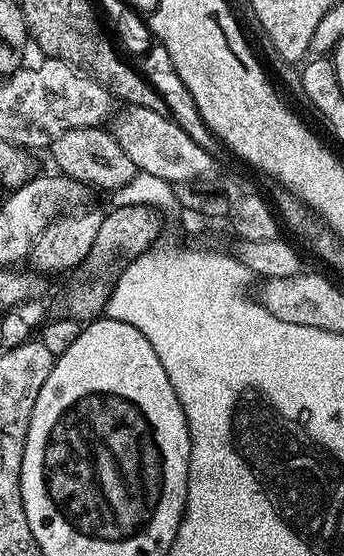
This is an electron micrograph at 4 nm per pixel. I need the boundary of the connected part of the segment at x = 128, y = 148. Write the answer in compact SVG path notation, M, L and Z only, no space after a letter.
M127 106L124 111L119 119L114 119L113 133L121 148L125 148L125 156L133 160L136 171L161 176L161 180L172 184L195 184L199 182L198 178L210 176L215 158L191 140L174 119L140 106Z

